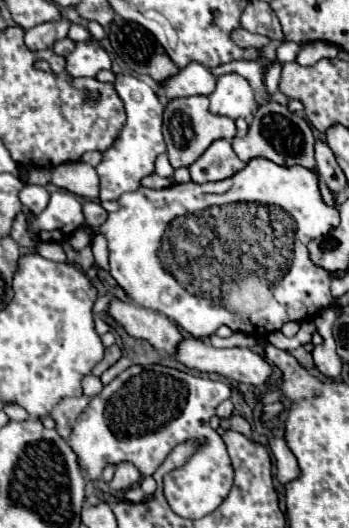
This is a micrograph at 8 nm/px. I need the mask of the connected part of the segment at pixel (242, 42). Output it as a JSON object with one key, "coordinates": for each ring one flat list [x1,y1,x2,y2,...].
{"coordinates":[[239,27,239,29,233,31,233,41,235,41,239,47,259,47,259,49,261,49,261,47,269,45,271,39,267,39,267,37,263,37,263,35,255,35,255,33,251,33,251,31]]}

